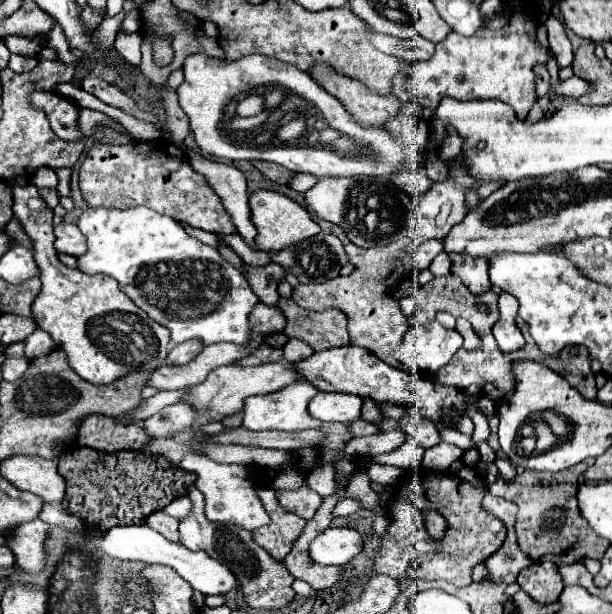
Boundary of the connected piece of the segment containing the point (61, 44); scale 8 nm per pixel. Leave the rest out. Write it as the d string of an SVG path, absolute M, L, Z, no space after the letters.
M55 24L55 26L53 26L53 30L47 34L47 46L55 48L55 50L59 52L59 60L63 60L63 62L71 62L71 64L75 64L75 62L77 62L77 58L69 52L67 36L63 34L63 28L61 28L59 24Z

